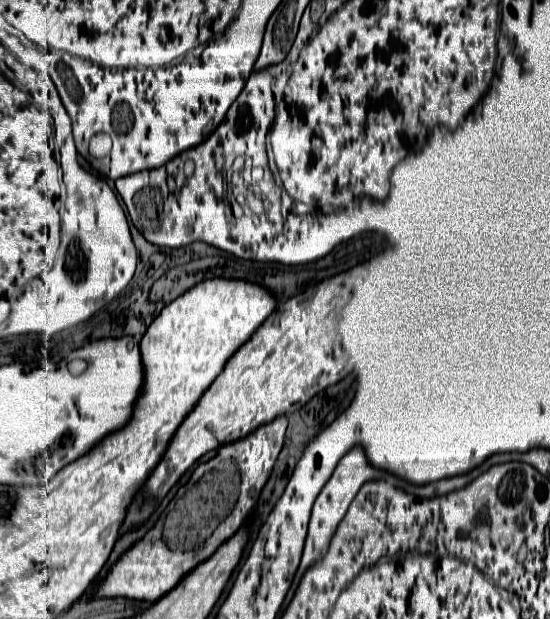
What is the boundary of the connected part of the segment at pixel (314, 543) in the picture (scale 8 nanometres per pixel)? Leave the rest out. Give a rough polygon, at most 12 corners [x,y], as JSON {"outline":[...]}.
{"outline":[[360,445],[340,459],[314,503],[300,571],[326,553],[366,481],[392,479]]}

